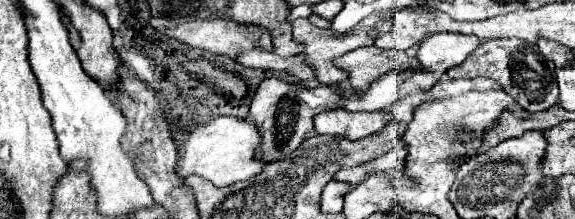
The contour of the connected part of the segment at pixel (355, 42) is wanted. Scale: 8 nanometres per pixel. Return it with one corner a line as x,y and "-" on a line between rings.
369,16
365,22
361,22
361,24
359,24
353,32
349,32
347,36
335,36
331,30
321,30
321,28
313,26
313,24
311,24
309,20
305,20
305,18
299,18
299,20
291,22
291,26
293,26
293,40
305,46
305,50
303,50
301,54
305,56
305,62
307,62
309,66
313,66
317,82
319,82
319,84
325,84
325,86
339,86
339,84
347,82
347,72
337,70
337,68
333,66
333,58
343,56
343,54
347,54
347,52
359,48
359,46
371,46
371,44
373,44
373,32
369,32
369,30
371,30
373,24
375,24
375,22
373,22
373,16

